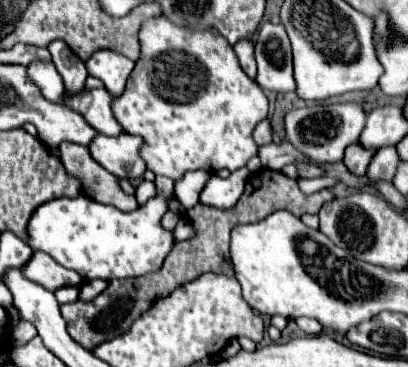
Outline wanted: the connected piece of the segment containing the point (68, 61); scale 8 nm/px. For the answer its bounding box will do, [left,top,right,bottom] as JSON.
[49,40,87,94]

